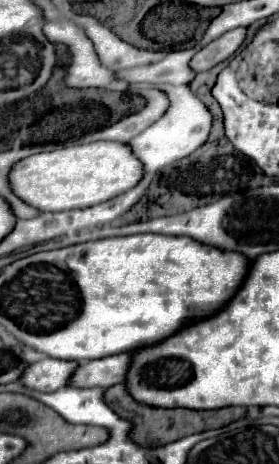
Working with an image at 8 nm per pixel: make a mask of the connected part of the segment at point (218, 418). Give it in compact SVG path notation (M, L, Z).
M122 384L106 390L106 402L110 408L114 408L114 412L118 412L122 418L126 418L134 424L134 440L142 446L148 444L148 438L150 438L150 446L164 446L168 442L182 438L182 436L202 432L208 428L222 428L230 422L246 416L246 408L242 408L242 406L226 406L226 408L218 408L218 410L186 410L186 408L146 406L146 404L136 402L134 398L130 398L130 392L126 388L122 388Z

